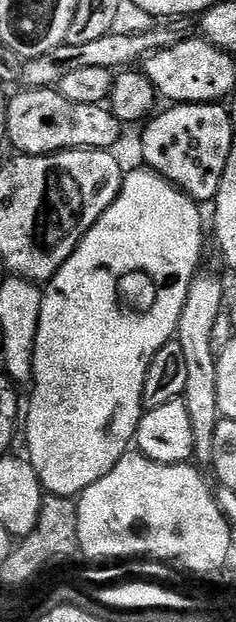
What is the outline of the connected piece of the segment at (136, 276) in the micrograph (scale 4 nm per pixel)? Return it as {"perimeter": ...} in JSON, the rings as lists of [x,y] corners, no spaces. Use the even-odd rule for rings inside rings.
{"perimeter":[[[149,168],[134,170],[122,180],[122,190],[116,200],[92,224],[92,228],[82,238],[82,242],[68,256],[68,260],[56,272],[56,276],[45,283],[42,291],[42,307],[40,308],[40,324],[36,332],[36,348],[34,349],[34,376],[32,387],[34,395],[30,398],[30,407],[24,410],[24,430],[26,426],[26,442],[30,445],[28,457],[36,468],[36,476],[40,476],[43,491],[51,494],[67,496],[81,495],[96,480],[101,478],[115,466],[131,449],[135,441],[138,425],[144,413],[142,393],[144,380],[148,376],[150,361],[178,333],[180,312],[184,312],[184,300],[188,300],[188,288],[194,283],[199,273],[198,265],[202,262],[202,214],[199,203],[194,202],[186,193],[173,186],[164,176]],[[70,418],[102,418],[102,422],[70,422]]]}

